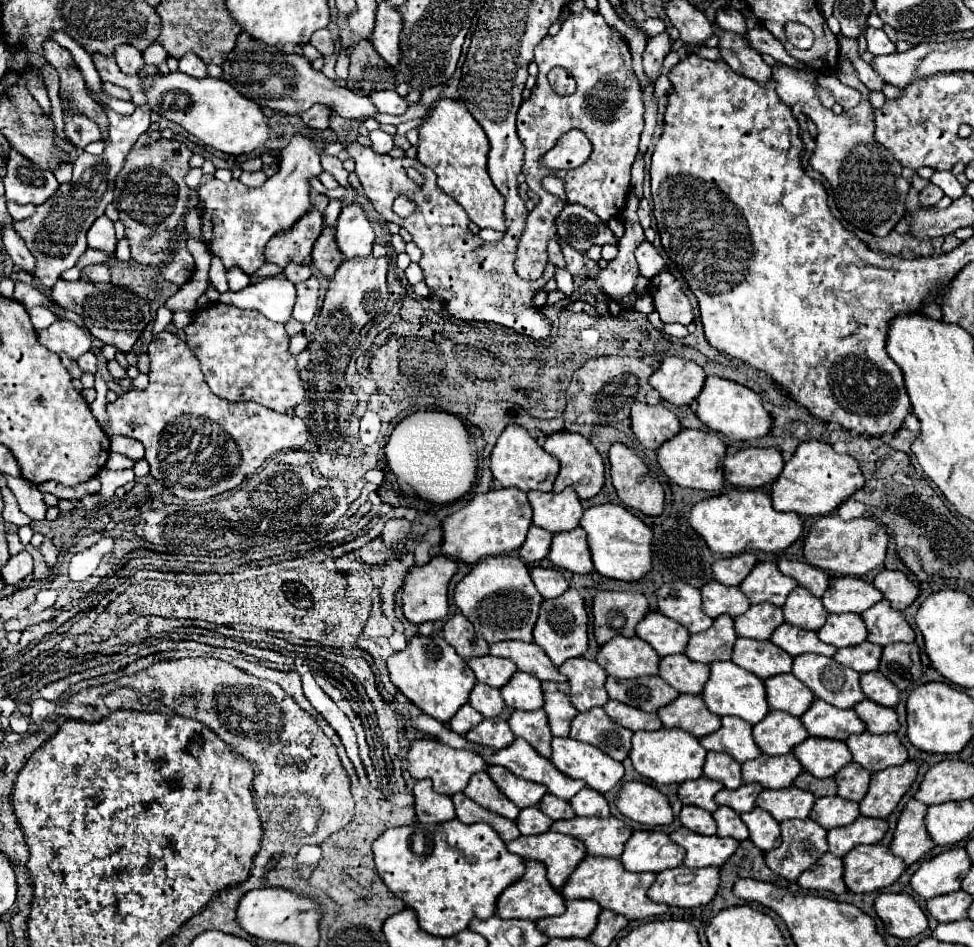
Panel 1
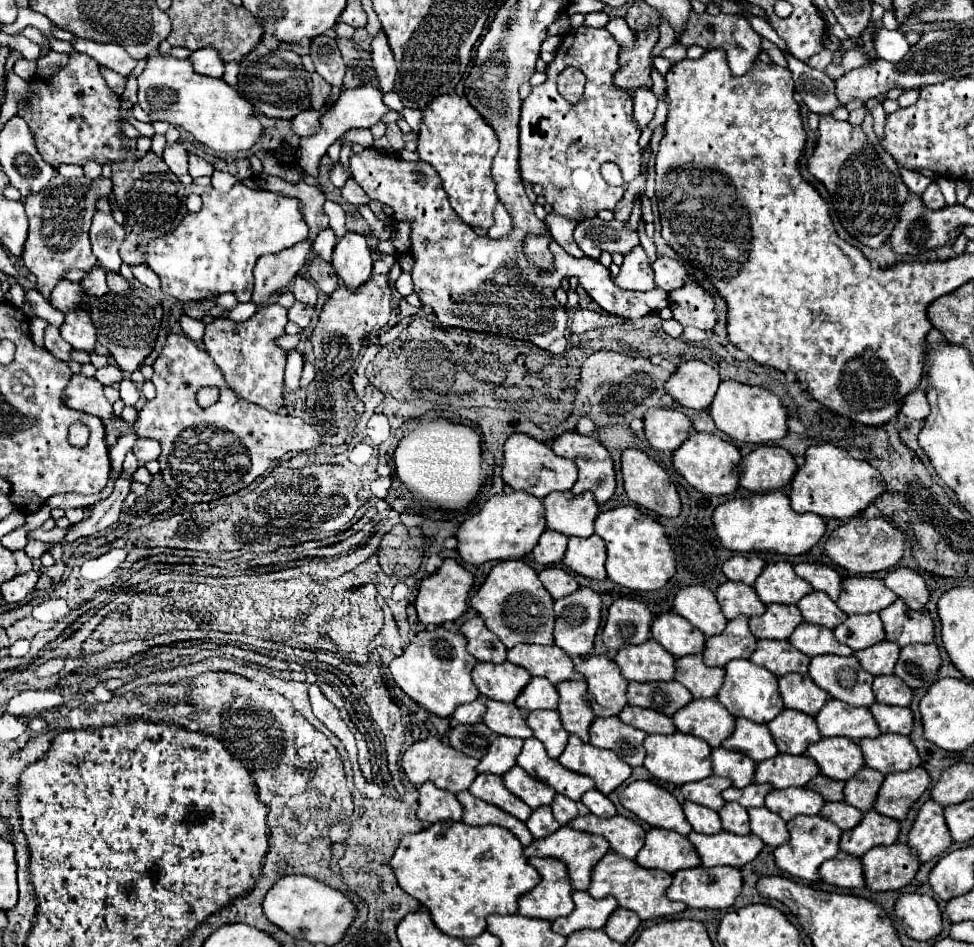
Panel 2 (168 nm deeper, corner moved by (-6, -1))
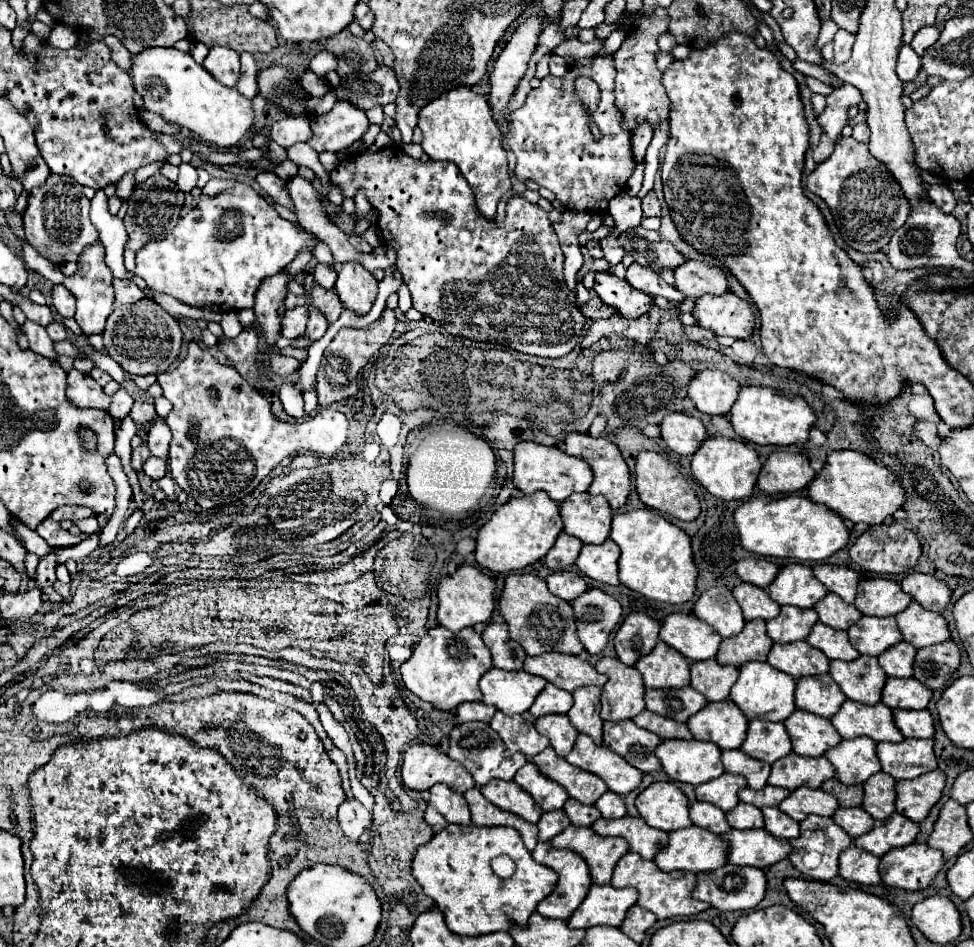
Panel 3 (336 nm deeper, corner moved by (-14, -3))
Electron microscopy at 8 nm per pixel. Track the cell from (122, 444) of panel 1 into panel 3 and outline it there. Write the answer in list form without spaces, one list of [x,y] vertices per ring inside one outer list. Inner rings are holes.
[[[159,420],[159,422],[151,428],[151,432],[149,432],[149,436],[147,436],[147,446],[149,446],[149,450],[151,450],[153,456],[167,460],[169,442],[171,442],[171,432],[169,432],[165,420]]]

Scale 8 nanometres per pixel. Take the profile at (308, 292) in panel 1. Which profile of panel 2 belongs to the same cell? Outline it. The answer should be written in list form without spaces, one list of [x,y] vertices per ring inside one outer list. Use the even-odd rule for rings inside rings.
[[[295,302],[295,304],[289,308],[289,320],[295,322],[297,326],[301,326],[301,328],[305,328],[305,326],[311,322],[313,314],[315,314],[315,310],[309,308],[309,306],[305,306],[305,304],[301,304],[301,302]]]

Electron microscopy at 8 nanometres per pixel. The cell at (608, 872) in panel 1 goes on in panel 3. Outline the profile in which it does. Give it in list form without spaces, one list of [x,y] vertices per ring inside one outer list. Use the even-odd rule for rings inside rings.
[[[627,852],[617,862],[617,866],[613,870],[611,884],[613,884],[613,888],[625,888],[625,886],[635,888],[639,892],[637,906],[653,912],[659,920],[675,918],[675,916],[693,916],[693,914],[701,912],[701,910],[709,908],[705,902],[699,902],[699,900],[691,898],[691,890],[695,886],[695,874],[679,872],[679,870],[675,870],[675,872],[661,872],[659,868],[655,868],[653,862],[643,860],[639,854],[633,854],[633,852]]]

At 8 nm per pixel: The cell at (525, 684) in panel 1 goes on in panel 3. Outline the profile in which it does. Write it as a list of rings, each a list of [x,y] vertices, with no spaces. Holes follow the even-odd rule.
[[[547,684],[539,692],[539,696],[533,702],[533,706],[529,708],[529,712],[535,718],[539,718],[543,714],[567,714],[571,704],[573,704],[573,698],[571,698],[571,694],[567,690],[561,690],[557,686],[553,686],[553,684]]]

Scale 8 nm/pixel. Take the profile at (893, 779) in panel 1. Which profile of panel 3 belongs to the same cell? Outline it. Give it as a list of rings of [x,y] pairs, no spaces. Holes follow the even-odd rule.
[[[939,768],[921,774],[913,780],[899,780],[895,786],[895,810],[913,822],[921,822],[935,806],[935,802],[941,798],[943,786],[945,774]]]

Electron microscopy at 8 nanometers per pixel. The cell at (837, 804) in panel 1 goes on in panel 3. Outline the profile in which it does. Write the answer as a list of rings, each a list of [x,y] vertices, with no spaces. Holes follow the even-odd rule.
[[[837,808],[833,820],[845,828],[851,838],[857,838],[873,828],[873,818],[863,808]]]

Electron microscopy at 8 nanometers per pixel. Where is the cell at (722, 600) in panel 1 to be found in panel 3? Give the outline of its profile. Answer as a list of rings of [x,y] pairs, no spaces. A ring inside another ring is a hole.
[[[741,582],[739,586],[735,586],[733,596],[743,610],[745,620],[755,620],[755,618],[771,620],[779,614],[779,608],[781,608],[767,596],[767,592],[763,588],[751,586],[747,582]]]

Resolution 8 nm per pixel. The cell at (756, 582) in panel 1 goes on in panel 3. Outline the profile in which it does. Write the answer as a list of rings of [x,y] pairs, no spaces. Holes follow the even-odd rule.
[[[787,564],[769,584],[767,594],[781,606],[789,604],[797,608],[813,608],[815,602],[827,594],[827,588],[813,578],[807,564]]]

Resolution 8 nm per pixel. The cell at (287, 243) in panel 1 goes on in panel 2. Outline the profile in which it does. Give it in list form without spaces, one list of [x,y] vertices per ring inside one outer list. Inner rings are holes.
[[[305,240],[279,254],[267,254],[259,258],[253,270],[255,290],[251,300],[257,306],[263,306],[267,298],[283,292],[283,288],[297,276],[301,266],[305,266],[309,254],[311,254],[311,242]]]

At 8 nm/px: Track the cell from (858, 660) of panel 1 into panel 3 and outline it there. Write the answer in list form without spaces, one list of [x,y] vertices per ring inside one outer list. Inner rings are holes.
[[[899,642],[879,654],[879,666],[885,670],[887,676],[893,678],[911,678],[913,676],[913,658],[915,648],[907,642]]]

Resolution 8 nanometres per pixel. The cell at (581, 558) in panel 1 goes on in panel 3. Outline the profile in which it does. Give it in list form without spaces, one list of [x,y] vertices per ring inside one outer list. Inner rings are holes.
[[[607,538],[603,544],[583,544],[575,564],[585,576],[603,584],[617,586],[617,560],[619,546]]]

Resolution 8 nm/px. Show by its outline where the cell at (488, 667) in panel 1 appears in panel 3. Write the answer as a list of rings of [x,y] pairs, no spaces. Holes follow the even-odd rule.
[[[491,668],[481,678],[483,702],[495,706],[507,716],[523,714],[531,708],[545,684],[547,680],[543,680],[541,676],[533,676],[523,670],[507,672]]]

